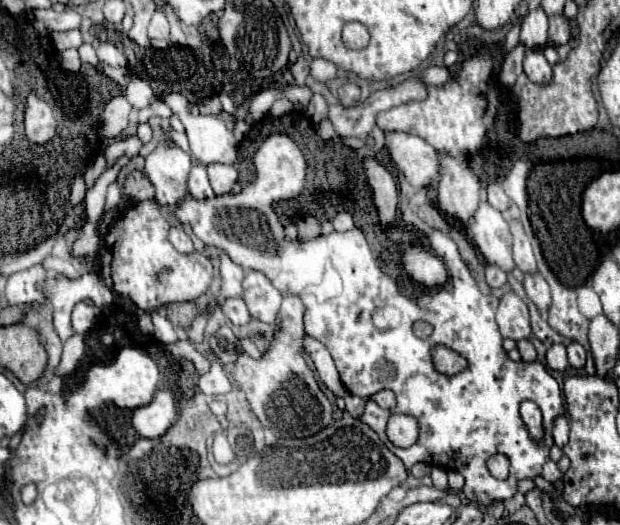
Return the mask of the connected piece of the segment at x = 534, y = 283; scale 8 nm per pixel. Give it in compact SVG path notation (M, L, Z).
M540 273L526 275L524 277L524 289L526 289L526 295L530 297L530 301L538 307L538 311L548 313L548 309L550 309L550 287L544 281L544 277Z

